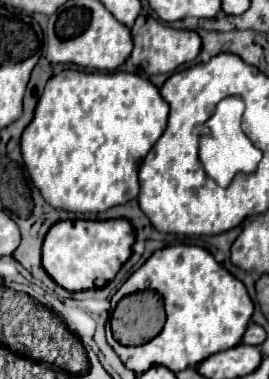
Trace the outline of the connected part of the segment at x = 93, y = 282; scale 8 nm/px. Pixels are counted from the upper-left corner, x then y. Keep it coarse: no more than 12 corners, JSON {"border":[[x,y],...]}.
{"border":[[124,218],[54,224],[42,248],[50,278],[104,288],[132,254]]}

